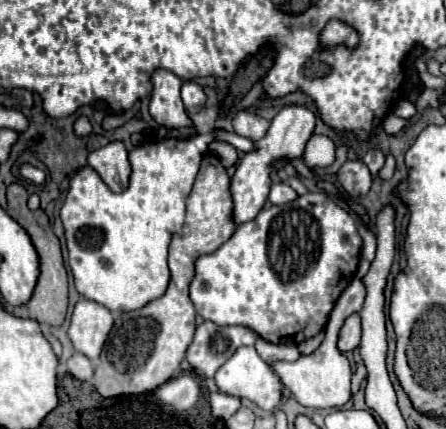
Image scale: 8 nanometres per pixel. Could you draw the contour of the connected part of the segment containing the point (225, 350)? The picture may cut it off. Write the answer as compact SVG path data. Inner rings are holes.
M203 321L187 349L187 361L195 371L213 377L215 371L229 361L229 355L243 345L255 345L257 333L247 327L219 327Z

